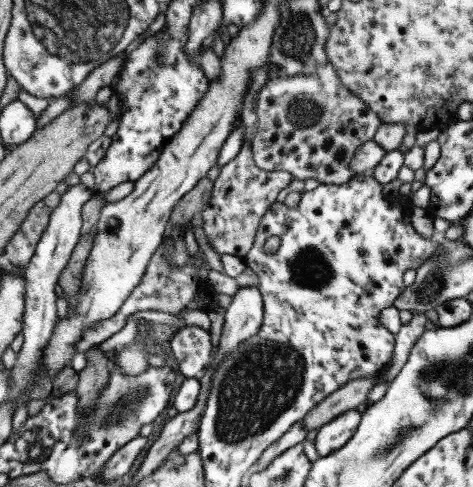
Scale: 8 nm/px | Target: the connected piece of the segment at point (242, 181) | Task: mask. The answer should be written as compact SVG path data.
M243 142L237 156L224 165L213 182L212 192L202 209L203 229L210 248L218 254L246 257L254 245L257 228L276 196L292 182L286 171L262 170L253 159L250 142Z

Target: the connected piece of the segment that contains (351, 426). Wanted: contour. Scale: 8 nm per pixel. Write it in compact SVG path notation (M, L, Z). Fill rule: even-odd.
M361 409L349 410L332 418L328 424L320 426L314 440L315 448L321 458L333 454L352 438L362 418Z

